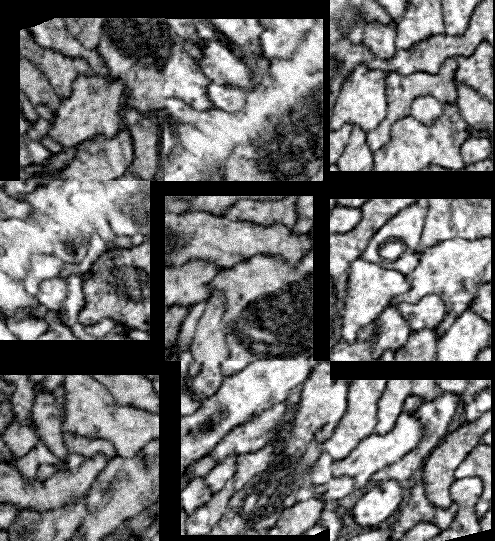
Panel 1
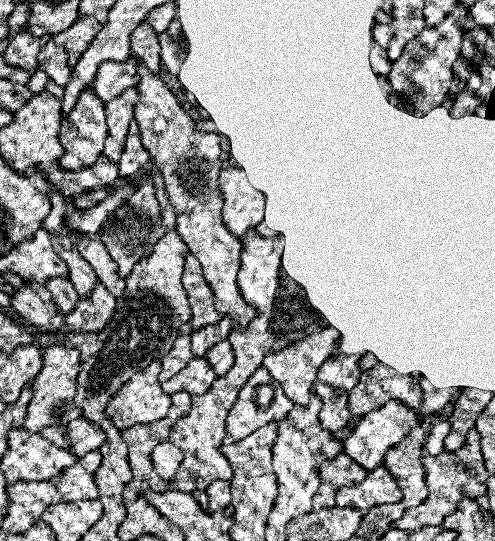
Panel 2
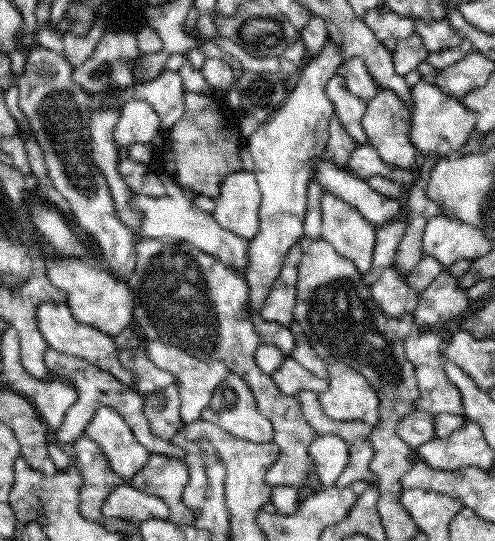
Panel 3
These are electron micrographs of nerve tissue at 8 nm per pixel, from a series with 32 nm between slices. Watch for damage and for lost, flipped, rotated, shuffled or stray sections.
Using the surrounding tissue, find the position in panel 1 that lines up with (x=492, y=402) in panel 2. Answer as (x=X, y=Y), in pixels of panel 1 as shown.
(x=460, y=467)

